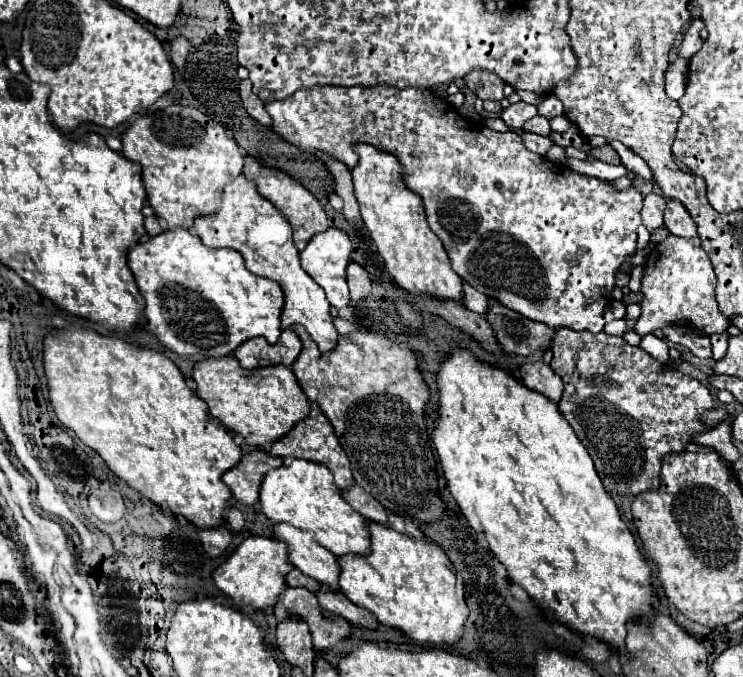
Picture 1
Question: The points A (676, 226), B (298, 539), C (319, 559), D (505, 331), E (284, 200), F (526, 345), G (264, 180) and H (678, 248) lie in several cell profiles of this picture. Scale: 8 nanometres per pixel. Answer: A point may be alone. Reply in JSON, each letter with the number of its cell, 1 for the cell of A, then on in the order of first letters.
{"A":1,"B":2,"C":2,"D":3,"E":4,"F":3,"G":4,"H":5}

